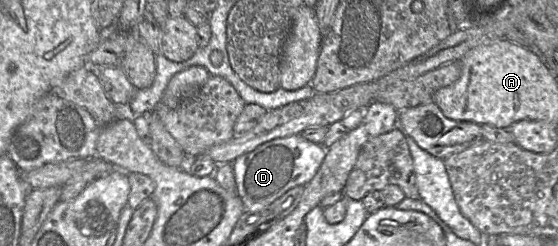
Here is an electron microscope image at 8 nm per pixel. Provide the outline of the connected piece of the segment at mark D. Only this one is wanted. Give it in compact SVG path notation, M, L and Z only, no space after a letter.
M301 134L276 138L243 154L232 166L237 185L237 194L246 211L260 211L280 198L287 191L310 182L326 156L327 148L310 142Z

